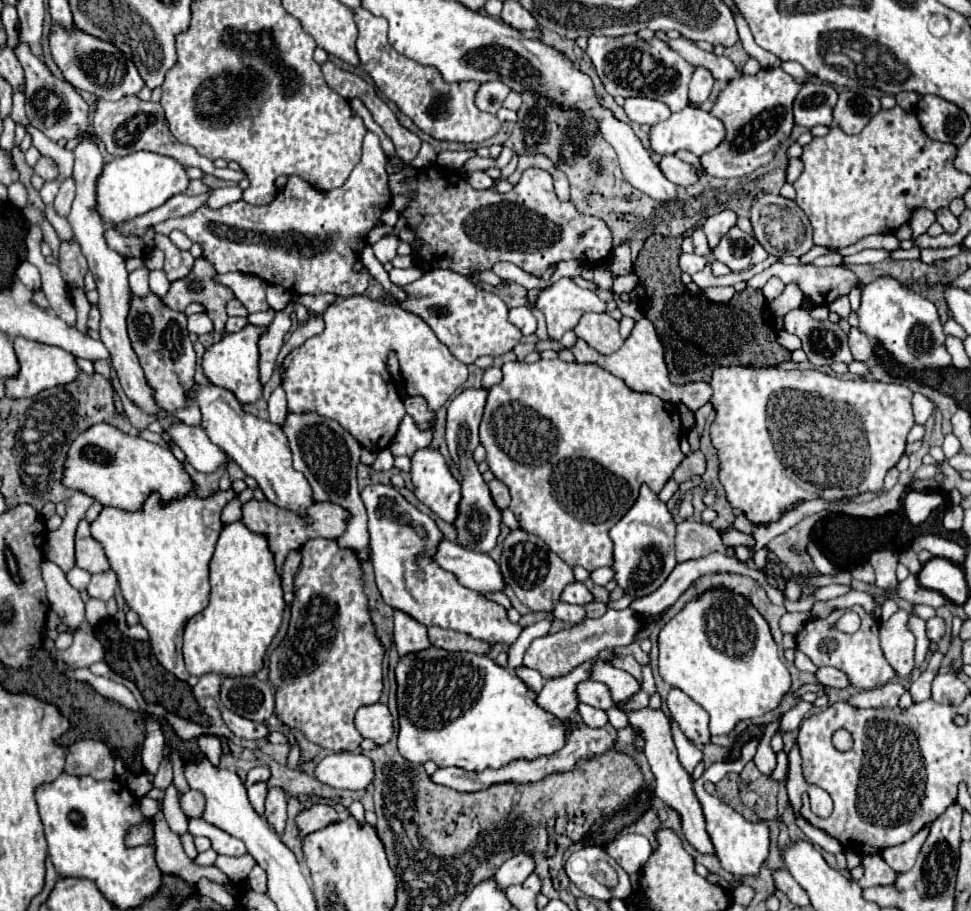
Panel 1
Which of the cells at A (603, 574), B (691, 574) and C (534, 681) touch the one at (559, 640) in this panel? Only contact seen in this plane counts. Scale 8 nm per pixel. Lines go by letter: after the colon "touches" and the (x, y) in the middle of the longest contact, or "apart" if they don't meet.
A: apart
B: touches (641, 617)
C: touches (534, 670)

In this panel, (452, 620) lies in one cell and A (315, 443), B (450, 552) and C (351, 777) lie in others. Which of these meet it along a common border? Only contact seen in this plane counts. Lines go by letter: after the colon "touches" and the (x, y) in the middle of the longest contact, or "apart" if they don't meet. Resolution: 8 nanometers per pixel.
A: touches (367, 523)
B: touches (449, 572)
C: apart

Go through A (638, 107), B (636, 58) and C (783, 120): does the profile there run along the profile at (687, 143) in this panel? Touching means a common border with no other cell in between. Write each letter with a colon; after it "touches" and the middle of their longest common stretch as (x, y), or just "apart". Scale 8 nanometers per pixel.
A: touches (661, 120)
B: touches (680, 110)
C: touches (724, 135)

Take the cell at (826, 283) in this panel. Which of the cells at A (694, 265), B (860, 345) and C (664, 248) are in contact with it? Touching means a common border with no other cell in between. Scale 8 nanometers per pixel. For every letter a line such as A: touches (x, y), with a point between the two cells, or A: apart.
A: apart
B: apart
C: touches (754, 288)

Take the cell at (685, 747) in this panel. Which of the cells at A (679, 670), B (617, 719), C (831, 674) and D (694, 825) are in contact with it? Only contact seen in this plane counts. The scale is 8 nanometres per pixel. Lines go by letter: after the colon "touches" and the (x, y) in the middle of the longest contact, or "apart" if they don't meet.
A: apart
B: apart
C: apart
D: touches (677, 750)

